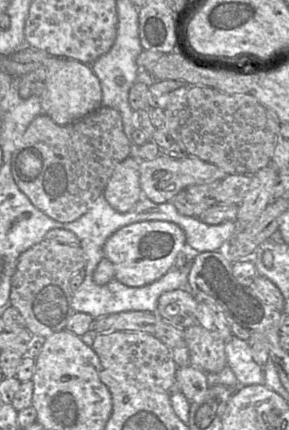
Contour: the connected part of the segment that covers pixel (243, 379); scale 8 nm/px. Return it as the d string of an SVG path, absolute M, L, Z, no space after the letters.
M233 336L225 343L228 366L231 368L240 386L265 385L264 373L253 358L253 350L247 343Z

